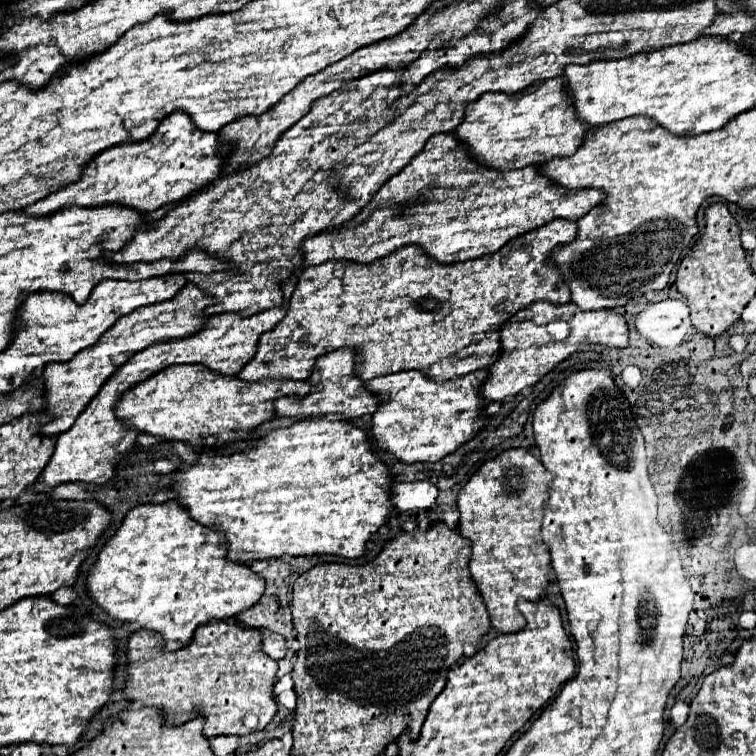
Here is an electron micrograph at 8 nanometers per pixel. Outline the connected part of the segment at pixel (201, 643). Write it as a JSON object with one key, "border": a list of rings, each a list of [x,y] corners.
{"border":[[[213,620],[197,631],[189,647],[173,653],[163,649],[159,633],[143,629],[131,635],[127,649],[127,697],[141,705],[167,709],[171,723],[183,723],[197,713],[205,713],[204,735],[241,737],[265,729],[277,713],[273,695],[277,661],[261,651],[261,635],[253,627]]]}

